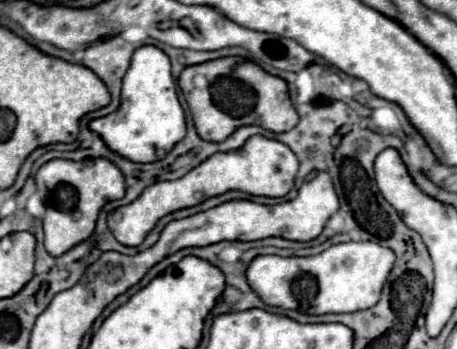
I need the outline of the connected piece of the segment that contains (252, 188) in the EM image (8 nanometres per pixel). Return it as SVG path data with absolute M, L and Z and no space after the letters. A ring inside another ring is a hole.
M255 135L239 151L215 153L215 155L211 155L211 159L203 161L199 167L191 169L187 175L183 175L177 181L153 183L151 187L147 187L143 191L143 195L139 195L139 199L115 209L109 215L109 229L119 243L137 247L143 243L147 233L157 225L157 221L161 217L165 217L167 213L185 209L185 207L199 205L205 201L205 197L217 197L231 189L245 191L251 195L285 197L293 187L297 169L299 169L299 161L287 145L283 145L275 139L265 139L261 135Z

